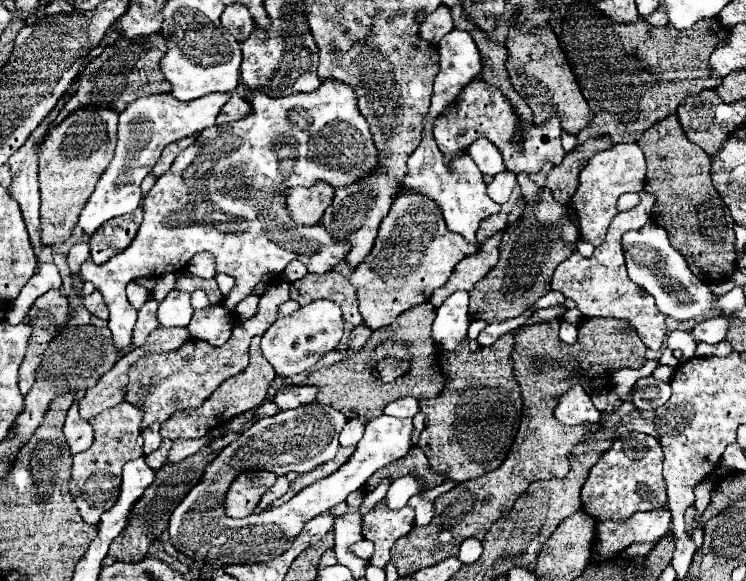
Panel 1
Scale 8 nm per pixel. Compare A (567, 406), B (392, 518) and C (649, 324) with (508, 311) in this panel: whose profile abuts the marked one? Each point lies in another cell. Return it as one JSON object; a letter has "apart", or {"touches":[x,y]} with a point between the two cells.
{"A":"apart","B":"apart","C":{"touches":[555,269]}}

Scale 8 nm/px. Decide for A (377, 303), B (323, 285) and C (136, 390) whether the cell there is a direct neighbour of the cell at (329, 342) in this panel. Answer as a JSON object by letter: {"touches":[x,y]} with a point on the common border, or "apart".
{"A":"apart","B":{"touches":[339,307]},"C":{"touches":[269,326]}}

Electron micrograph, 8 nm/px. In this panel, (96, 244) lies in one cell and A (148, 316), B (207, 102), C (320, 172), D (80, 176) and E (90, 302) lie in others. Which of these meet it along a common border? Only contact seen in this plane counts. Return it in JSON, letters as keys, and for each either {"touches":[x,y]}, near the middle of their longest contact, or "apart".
{"A":"apart","B":{"touches":[111,218]},"C":{"touches":[122,249]},"D":"apart","E":"apart"}

